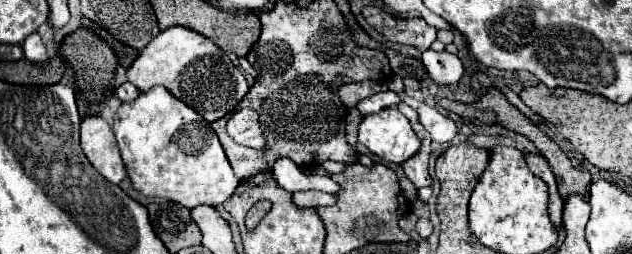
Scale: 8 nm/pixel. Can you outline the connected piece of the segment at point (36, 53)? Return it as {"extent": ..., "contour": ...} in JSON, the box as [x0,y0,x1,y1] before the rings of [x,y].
{"extent":[22,32,46,62],"contour":[[[32,32],[32,34],[24,40],[22,48],[24,48],[24,56],[26,56],[28,60],[32,60],[32,62],[46,62],[46,48],[44,48],[38,32]]]}

